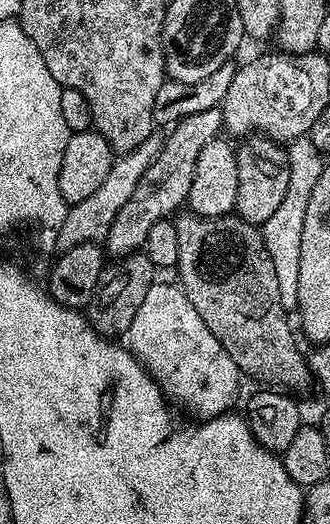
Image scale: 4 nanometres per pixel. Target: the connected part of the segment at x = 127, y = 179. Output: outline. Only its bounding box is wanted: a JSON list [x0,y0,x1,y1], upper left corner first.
[55,137,161,249]

